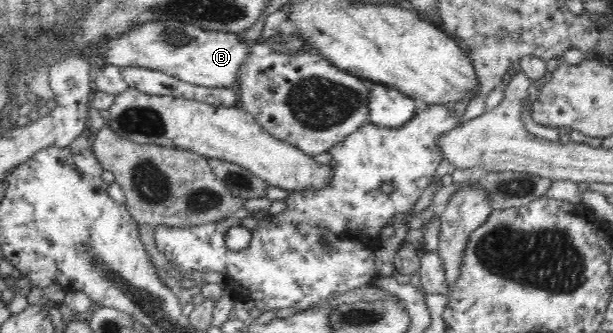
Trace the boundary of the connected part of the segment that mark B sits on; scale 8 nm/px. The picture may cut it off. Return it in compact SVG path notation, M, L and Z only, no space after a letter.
M153 20L135 24L129 32L117 36L109 43L105 63L119 68L137 66L157 70L197 86L236 87L240 69L251 56L254 43L245 43L239 34L227 31L205 30L194 24L173 20Z

